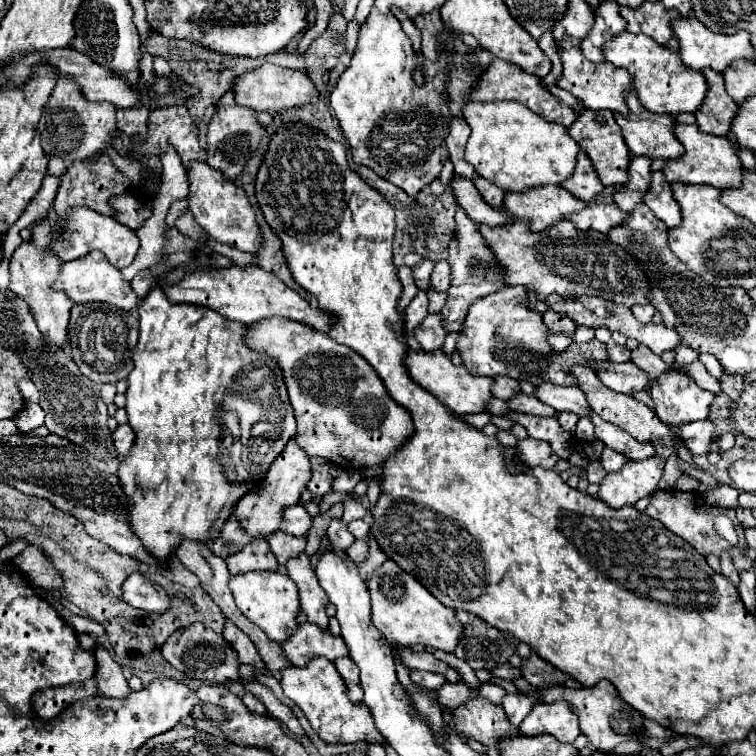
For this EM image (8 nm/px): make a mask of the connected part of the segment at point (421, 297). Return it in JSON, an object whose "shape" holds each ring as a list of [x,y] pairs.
{"shape":[[[418,291],[414,301],[404,311],[404,333],[410,335],[414,327],[428,315],[428,297],[424,291]]]}

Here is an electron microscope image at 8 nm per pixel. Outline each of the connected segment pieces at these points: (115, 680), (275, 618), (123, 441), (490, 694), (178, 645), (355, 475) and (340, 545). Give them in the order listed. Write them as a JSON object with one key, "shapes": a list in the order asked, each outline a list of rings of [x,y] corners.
{"shapes":[[[[96,647],[96,661],[98,661],[98,673],[96,673],[96,685],[98,693],[104,697],[124,697],[132,691],[128,687],[128,681],[122,675],[120,665],[108,655],[104,647]]],[[[250,571],[232,575],[228,581],[228,587],[234,595],[234,601],[238,609],[248,617],[252,623],[256,623],[272,641],[284,643],[288,635],[298,627],[296,615],[300,611],[298,601],[298,587],[296,583],[282,571]]],[[[128,423],[126,425],[118,425],[116,431],[112,433],[112,443],[114,443],[114,447],[116,447],[116,451],[120,455],[126,455],[130,451],[132,441],[134,441],[134,431],[132,431],[132,427]]],[[[486,683],[486,685],[480,687],[480,695],[498,705],[498,703],[502,701],[502,697],[506,695],[506,691],[504,691],[502,687],[498,687],[498,685],[488,685],[488,683]]],[[[194,623],[186,629],[176,631],[172,637],[166,639],[162,647],[162,657],[176,667],[186,679],[204,681],[204,683],[222,683],[224,679],[238,679],[238,659],[236,651],[230,643],[224,641],[222,635],[214,633],[212,629],[204,627],[202,623]]],[[[355,470],[355,472],[350,471],[350,473],[344,471],[339,477],[334,479],[331,490],[340,492],[351,491],[360,480],[361,476],[358,470]]],[[[330,519],[330,527],[328,527],[326,535],[330,539],[332,549],[336,549],[336,551],[346,551],[354,541],[352,533],[348,531],[348,525],[342,519]]]]}

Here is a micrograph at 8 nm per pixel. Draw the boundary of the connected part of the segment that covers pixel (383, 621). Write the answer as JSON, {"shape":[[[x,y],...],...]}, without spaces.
{"shape":[[[392,559],[384,561],[370,575],[368,589],[372,597],[372,623],[388,641],[404,647],[420,643],[446,653],[454,651],[462,633],[462,623],[454,617],[452,609],[444,607],[434,595],[430,595],[430,591],[420,587],[420,581],[398,567],[398,563],[392,563]]]}

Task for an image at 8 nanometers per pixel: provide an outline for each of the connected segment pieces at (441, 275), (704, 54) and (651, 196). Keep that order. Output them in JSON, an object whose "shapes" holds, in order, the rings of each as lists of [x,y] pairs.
{"shapes":[[[[438,261],[432,271],[432,291],[446,291],[450,287],[450,267],[446,261]]],[[[680,17],[672,21],[672,31],[674,37],[680,43],[680,59],[686,67],[700,71],[702,67],[712,67],[714,71],[724,71],[726,65],[730,65],[730,61],[738,59],[738,57],[746,57],[750,61],[754,61],[752,57],[752,45],[750,45],[750,35],[748,31],[738,31],[734,35],[720,35],[720,33],[712,33],[708,27],[704,27],[698,19],[688,19],[688,17]]],[[[652,171],[652,187],[648,189],[648,195],[644,195],[644,203],[656,211],[656,215],[668,225],[676,227],[680,225],[680,207],[672,197],[672,189],[668,181],[664,179],[662,171]]]]}

